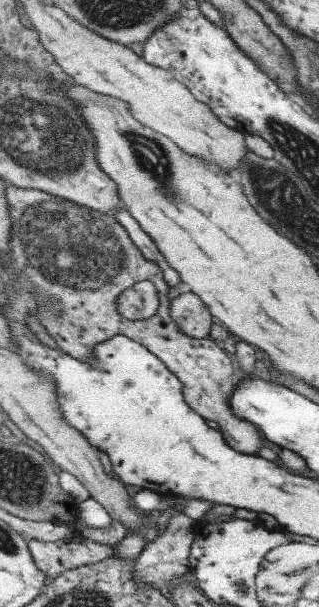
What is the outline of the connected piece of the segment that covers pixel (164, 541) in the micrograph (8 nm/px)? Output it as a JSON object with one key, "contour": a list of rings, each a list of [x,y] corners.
{"contour":[[[183,512],[177,517],[170,518],[166,529],[159,534],[155,540],[148,542],[145,550],[134,562],[135,575],[141,585],[149,583],[153,587],[165,591],[173,582],[180,580],[184,573],[191,571],[190,567],[190,545],[194,539],[193,527],[197,523]]]}

